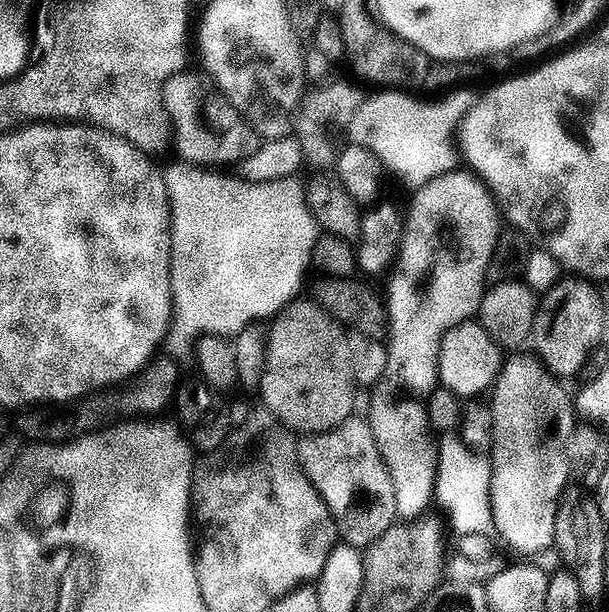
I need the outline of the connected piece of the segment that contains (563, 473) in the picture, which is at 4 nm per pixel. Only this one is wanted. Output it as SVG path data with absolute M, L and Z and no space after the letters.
M536 355L513 356L504 361L493 381L491 411L493 413L492 468L490 470L490 508L495 532L517 552L541 552L554 547L553 531L557 503L571 479L568 454L565 452L568 436L575 427L575 404L565 393L560 379L554 376Z

